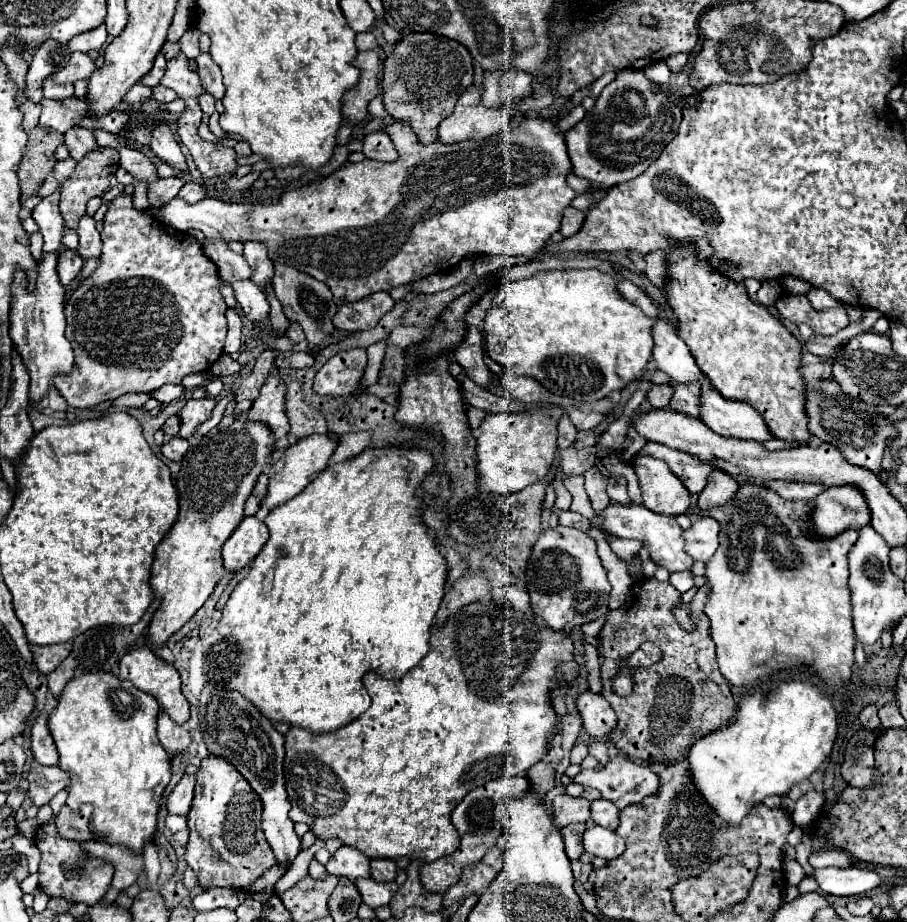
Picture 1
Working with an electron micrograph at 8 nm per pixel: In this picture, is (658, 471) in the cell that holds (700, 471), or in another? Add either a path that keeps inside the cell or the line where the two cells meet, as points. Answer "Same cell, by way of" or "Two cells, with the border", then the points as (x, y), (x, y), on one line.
Two cells, with the border (652, 455), (662, 458), (668, 464), (672, 473), (684, 483), (684, 487), (688, 488), (688, 493), (693, 495), (695, 500)

